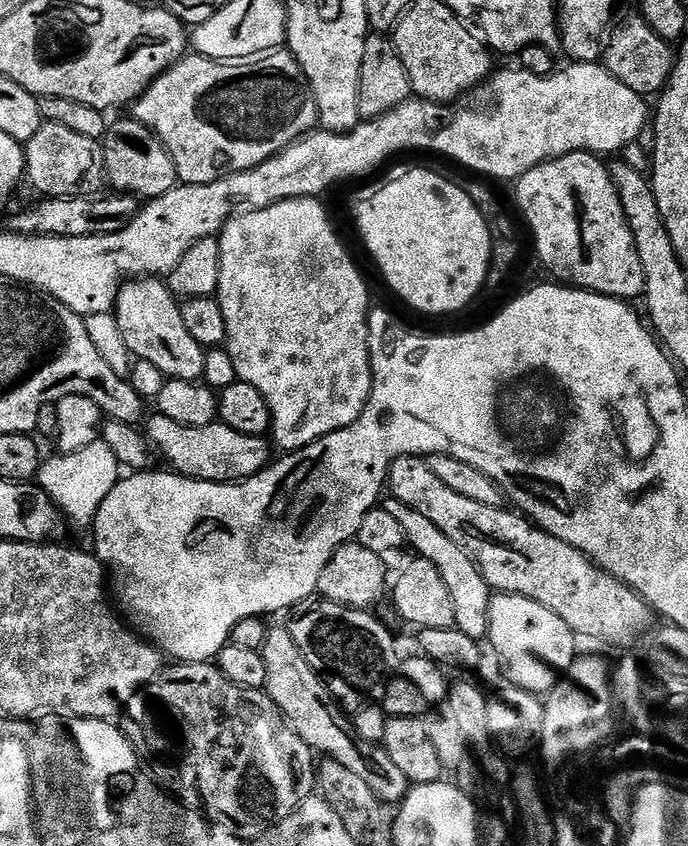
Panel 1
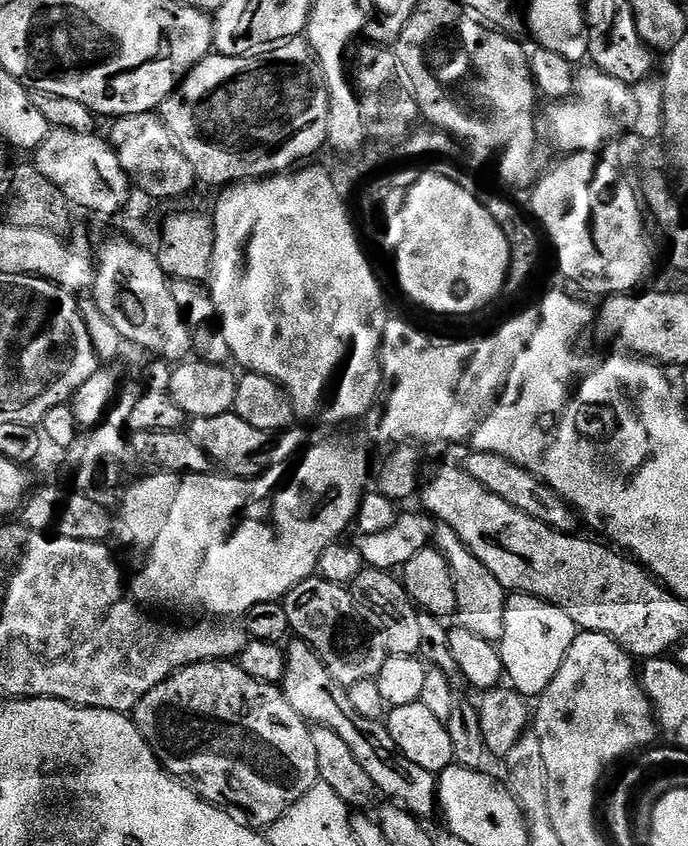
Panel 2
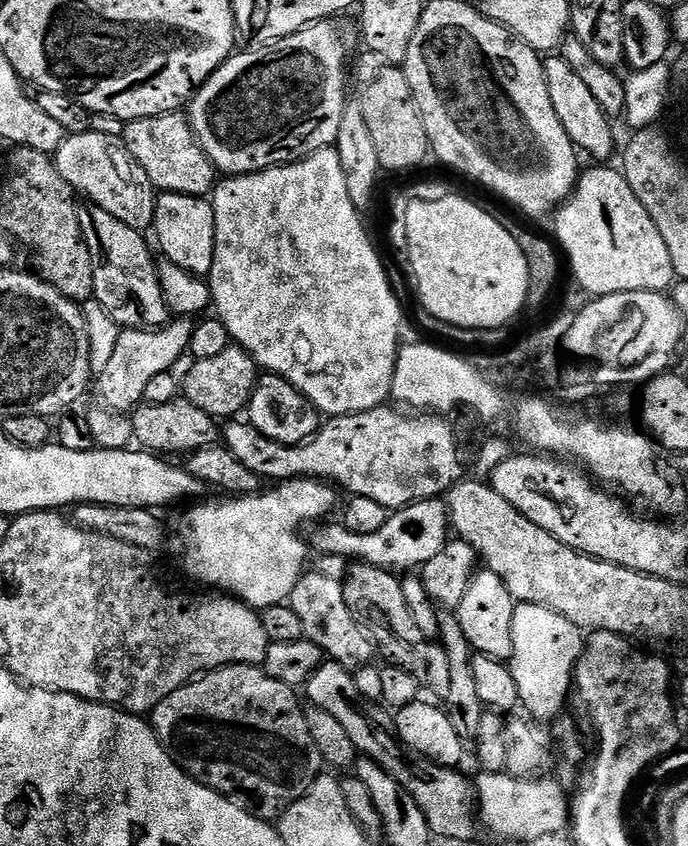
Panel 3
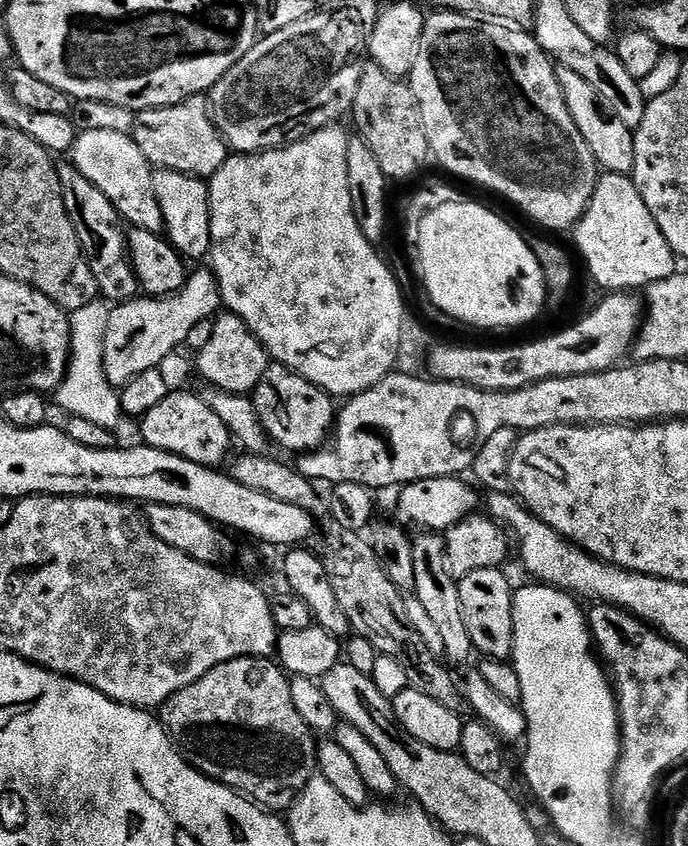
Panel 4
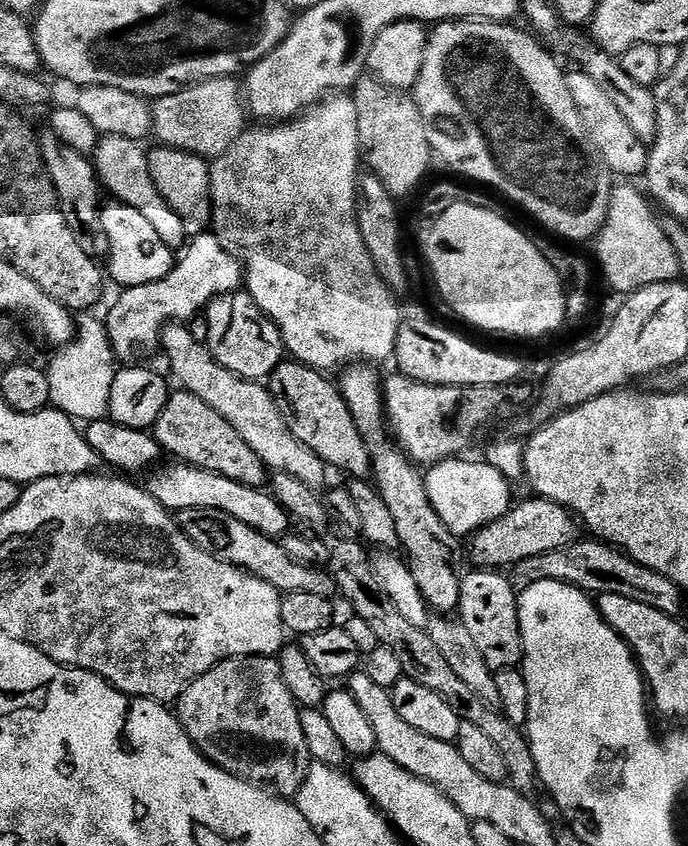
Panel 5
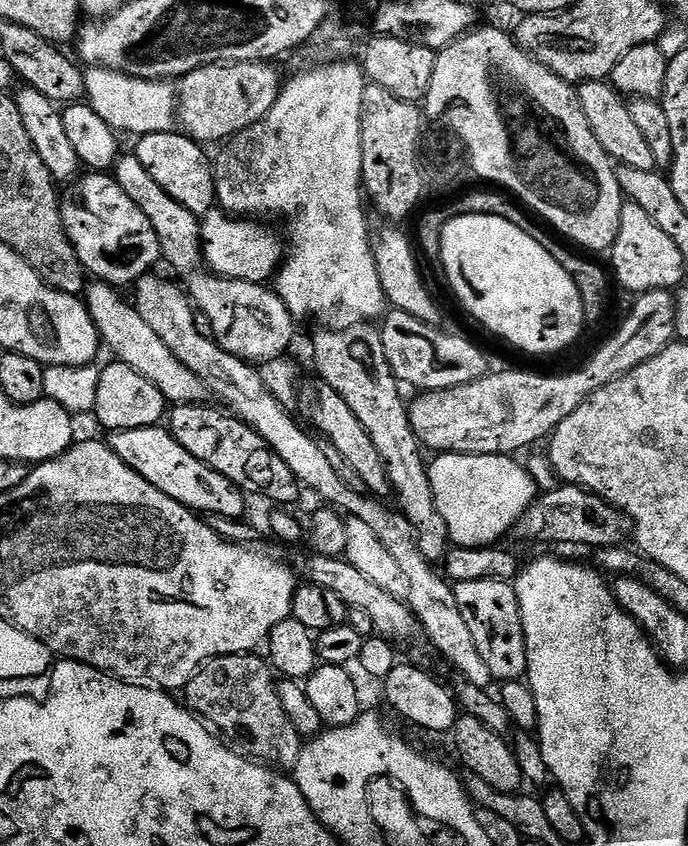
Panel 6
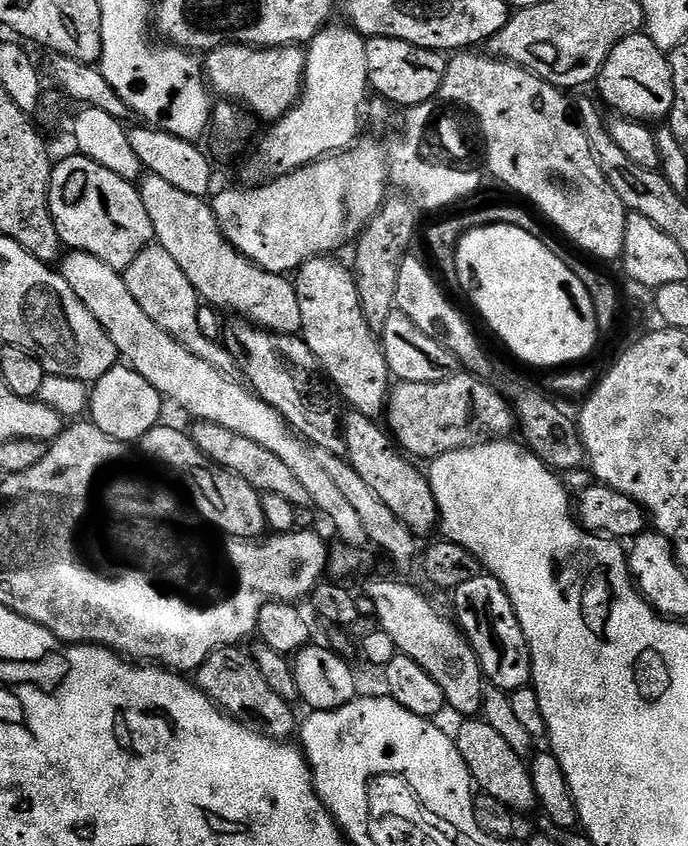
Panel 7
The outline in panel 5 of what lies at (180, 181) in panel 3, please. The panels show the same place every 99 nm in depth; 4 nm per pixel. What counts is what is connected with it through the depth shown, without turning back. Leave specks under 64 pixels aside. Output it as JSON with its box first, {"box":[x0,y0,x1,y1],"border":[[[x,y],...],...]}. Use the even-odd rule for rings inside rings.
{"box":[151,76,246,158],"border":[[[213,76],[181,88],[169,96],[161,96],[151,105],[152,132],[165,148],[177,148],[195,156],[215,158],[226,154],[230,146],[246,130],[246,101],[242,84],[231,76]]]}

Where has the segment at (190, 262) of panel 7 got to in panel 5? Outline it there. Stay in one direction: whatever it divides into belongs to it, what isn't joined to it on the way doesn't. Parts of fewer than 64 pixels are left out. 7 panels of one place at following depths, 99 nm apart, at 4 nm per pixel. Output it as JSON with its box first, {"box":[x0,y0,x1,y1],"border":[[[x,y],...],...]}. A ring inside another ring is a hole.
{"box":[94,136,286,382],"border":[[[104,136],[96,145],[94,163],[96,174],[105,193],[115,198],[121,204],[128,204],[138,214],[150,221],[150,226],[158,230],[158,238],[166,242],[174,250],[180,250],[186,244],[186,229],[182,218],[170,205],[158,194],[158,186],[154,186],[154,178],[150,178],[150,166],[148,165],[148,152],[140,149],[141,145],[130,138],[121,136]],[[237,290],[226,296],[217,296],[208,303],[206,317],[208,316],[208,336],[206,343],[212,351],[212,356],[226,370],[241,376],[243,380],[254,380],[264,382],[275,373],[276,367],[285,359],[286,349],[282,334],[276,329],[275,324],[268,319],[268,316],[261,310],[247,291]]]}

